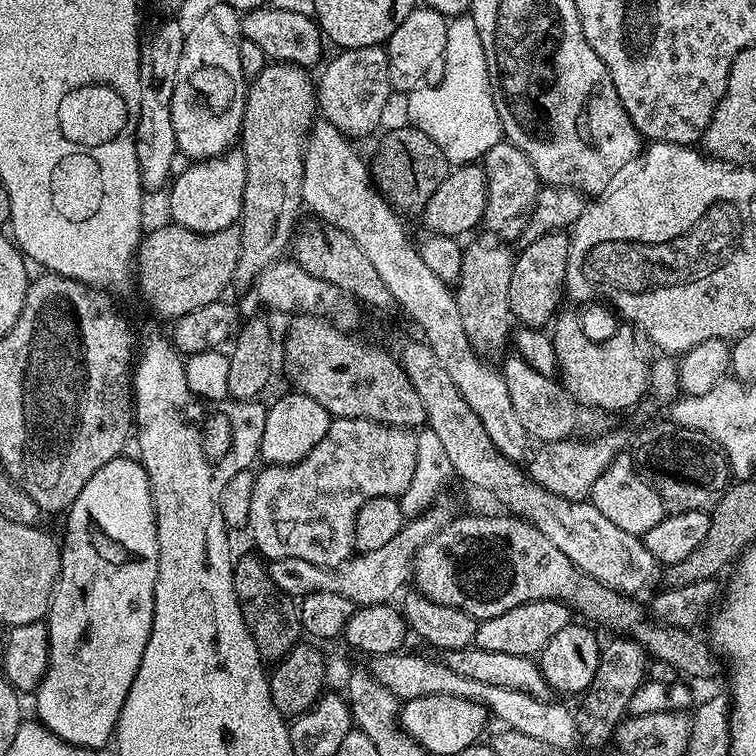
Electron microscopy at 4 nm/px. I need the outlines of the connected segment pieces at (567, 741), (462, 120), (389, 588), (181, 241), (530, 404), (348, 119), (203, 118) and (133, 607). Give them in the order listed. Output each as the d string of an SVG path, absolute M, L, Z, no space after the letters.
M393 654L378 656L371 661L371 674L382 684L388 687L401 701L413 700L419 696L433 696L446 694L466 698L470 702L478 702L489 713L492 712L501 721L501 725L518 730L518 734L527 734L529 738L539 738L550 746L571 753L576 740L581 739L580 731L576 728L576 718L573 709L562 704L555 704L552 698L539 700L530 694L522 694L522 690L506 690L506 686L489 686L487 682L474 682L474 678L466 678L463 674L454 674L437 659L424 661L420 656L404 656Z
M471 14L448 20L444 77L438 86L407 93L408 120L411 127L422 130L446 154L449 165L459 166L479 161L490 146L501 143L498 110L494 106L488 77L488 63L478 26Z
M439 497L422 515L413 516L381 549L364 552L352 557L336 568L315 566L302 558L284 558L273 560L268 564L268 573L287 596L299 598L308 593L334 593L349 598L354 606L368 607L370 605L389 603L409 581L412 561L420 548L430 541L451 521L456 514L450 501Z
M165 224L165 228L156 228L141 239L140 248L136 251L134 276L137 281L140 279L140 292L145 302L158 315L175 318L190 314L190 310L198 310L198 306L206 306L225 295L223 292L232 284L234 266L238 266L240 230L233 226L217 232L192 232L181 224Z
M511 355L503 357L504 381L514 410L517 412L518 422L533 441L548 443L582 435L603 435L609 429L609 413L578 403L565 391L559 381L546 374L538 374L538 370L534 370L530 362L523 360L520 355Z
M380 46L346 48L335 53L337 56L323 65L324 73L316 84L316 107L323 119L329 120L343 136L357 138L368 136L380 124L388 99L394 89L388 73L388 53Z
M223 2L212 4L184 33L182 59L174 82L172 117L176 147L192 162L209 160L237 143L244 121L246 81L238 62L241 13Z
M117 458L106 462L102 470L98 470L82 486L82 494L74 498L71 508L66 513L68 525L62 535L62 547L60 549L60 577L56 579L56 587L52 589L46 623L48 625L48 669L44 677L40 679L40 685L36 687L34 699L36 699L35 715L46 728L58 739L75 747L102 749L104 743L113 739L116 731L116 723L120 717L122 706L126 702L126 694L130 694L130 686L138 674L138 666L142 662L142 654L146 654L146 642L150 638L150 630L154 622L154 586L158 578L158 530L156 529L156 515L154 514L154 502L152 491L146 470L140 465L139 459L124 460Z

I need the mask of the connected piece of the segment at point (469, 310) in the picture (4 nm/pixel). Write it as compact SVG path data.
M484 234L481 240L476 240L472 245L464 248L462 258L462 270L460 279L455 285L454 291L458 302L458 314L462 314L462 327L466 329L466 338L470 338L473 348L485 358L499 357L504 343L509 343L510 328L508 323L513 323L514 317L510 310L510 274L512 273L513 253L507 252L505 245L497 237Z

